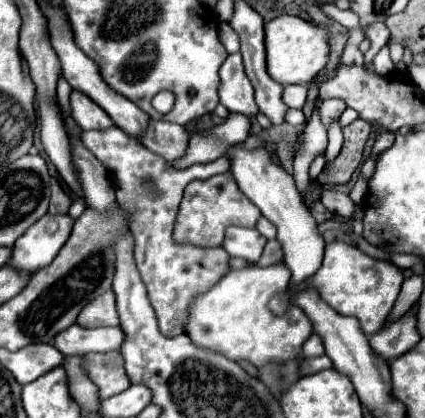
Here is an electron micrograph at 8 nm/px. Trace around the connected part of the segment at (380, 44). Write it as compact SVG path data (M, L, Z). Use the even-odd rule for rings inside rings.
M373 23L373 25L369 25L369 27L365 27L363 29L365 31L365 37L371 41L371 49L365 53L365 69L369 69L371 67L371 63L373 63L373 57L387 45L387 41L389 41L389 29L383 25L383 23Z

